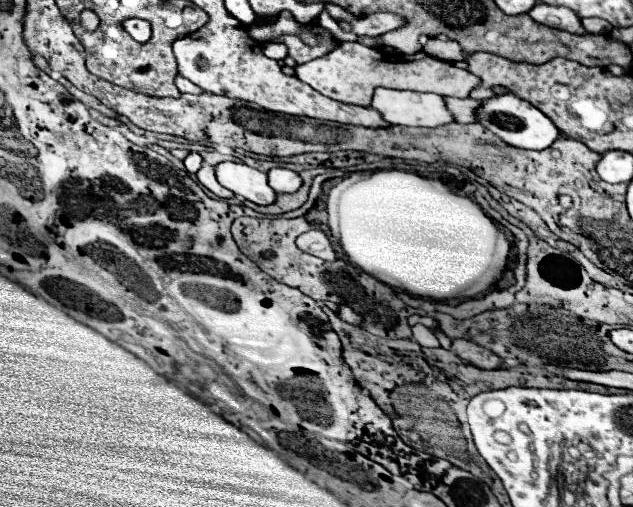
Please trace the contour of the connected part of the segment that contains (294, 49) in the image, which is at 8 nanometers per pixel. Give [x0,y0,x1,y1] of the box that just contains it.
[276,36,336,64]

